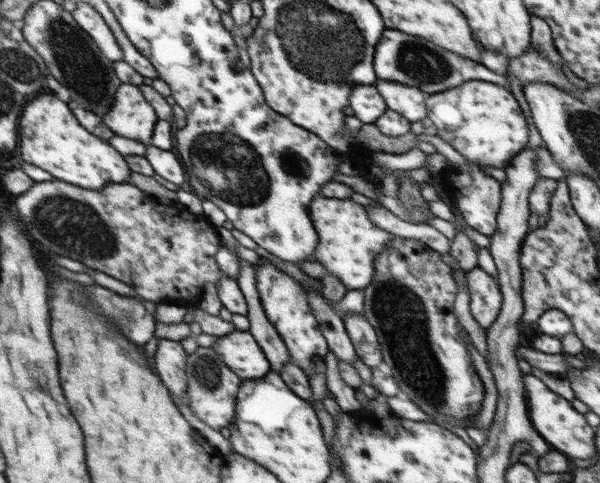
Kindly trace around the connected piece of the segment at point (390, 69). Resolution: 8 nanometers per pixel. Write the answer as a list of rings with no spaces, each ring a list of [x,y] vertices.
[[[387,29],[377,43],[375,49],[375,61],[373,61],[378,80],[403,81],[405,85],[415,85],[425,95],[441,93],[445,89],[459,87],[465,81],[477,79],[477,81],[491,81],[495,85],[503,85],[511,89],[511,84],[503,75],[489,71],[485,65],[479,65],[471,59],[459,57],[447,49],[439,49],[439,45],[431,45],[431,41],[425,41],[421,37],[413,37],[395,29]]]

